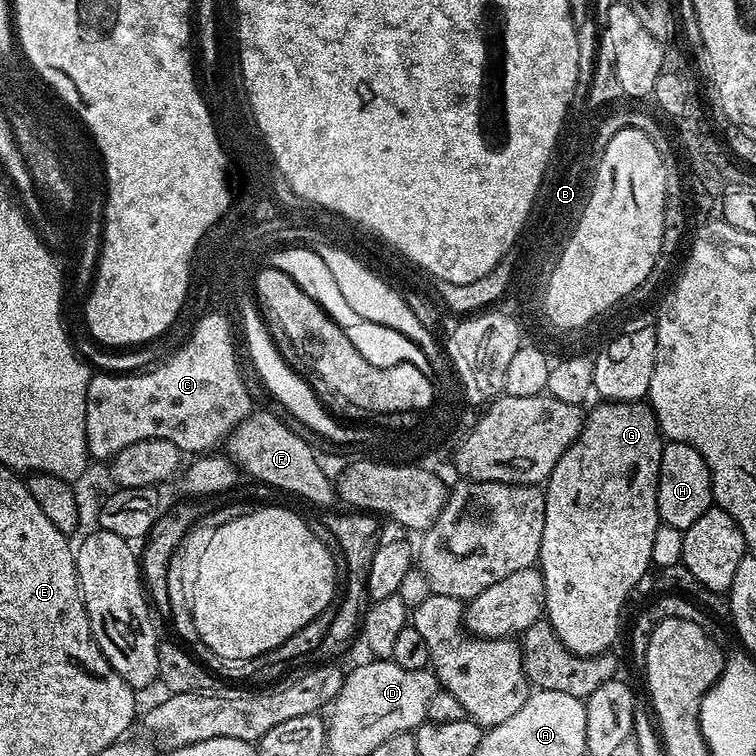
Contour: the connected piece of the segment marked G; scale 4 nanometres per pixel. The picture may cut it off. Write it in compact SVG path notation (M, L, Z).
M614 400L600 402L600 405L591 413L585 415L584 425L578 434L578 438L558 458L554 470L548 475L546 487L543 489L546 502L546 526L542 526L542 546L538 567L544 579L544 610L546 619L556 632L556 637L566 645L570 651L579 656L597 656L600 652L609 651L613 647L616 635L620 632L620 611L628 604L628 595L634 590L638 578L649 575L652 559L650 549L654 542L654 530L661 524L658 506L656 505L656 491L658 490L658 478L660 477L660 459L665 441L662 439L660 426L656 422L656 415L651 407L644 402L631 400Z

